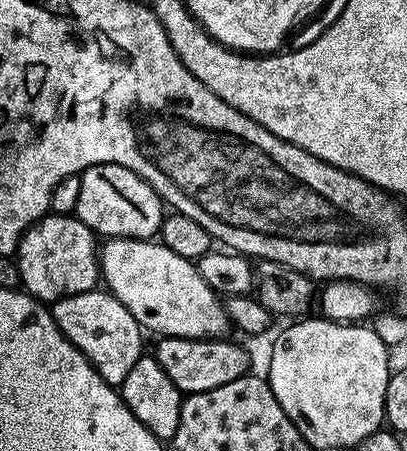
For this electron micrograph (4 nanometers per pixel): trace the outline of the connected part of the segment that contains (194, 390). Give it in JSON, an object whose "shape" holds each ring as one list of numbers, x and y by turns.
{"shape":[[162,336,159,344,153,348,155,360,165,369,169,381,177,385,184,396,205,393,209,389,217,389,221,385,229,385,229,381,237,381,237,377,248,374,252,370,251,359,247,351,239,343,230,343,230,338,222,339,186,339,185,337]]}

